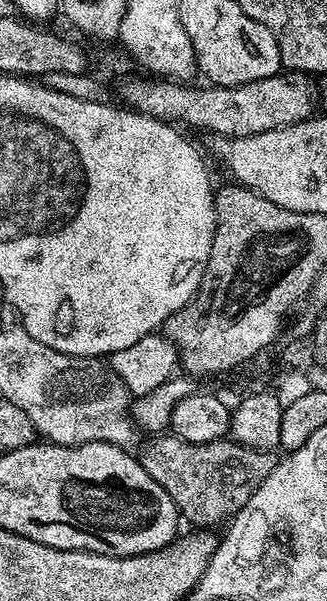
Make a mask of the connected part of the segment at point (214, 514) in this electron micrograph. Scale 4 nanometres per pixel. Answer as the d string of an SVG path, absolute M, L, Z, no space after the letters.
M170 432L152 438L155 439L144 448L143 454L141 453L145 472L149 472L149 476L153 476L153 480L157 480L157 484L161 484L161 488L165 488L165 492L169 492L180 515L186 521L188 518L193 524L192 527L195 528L219 528L234 518L237 511L245 508L245 504L249 504L249 496L253 496L253 492L257 492L257 488L261 488L265 476L269 476L269 472L273 472L277 461L276 455L272 451L249 448L234 440L189 444Z

